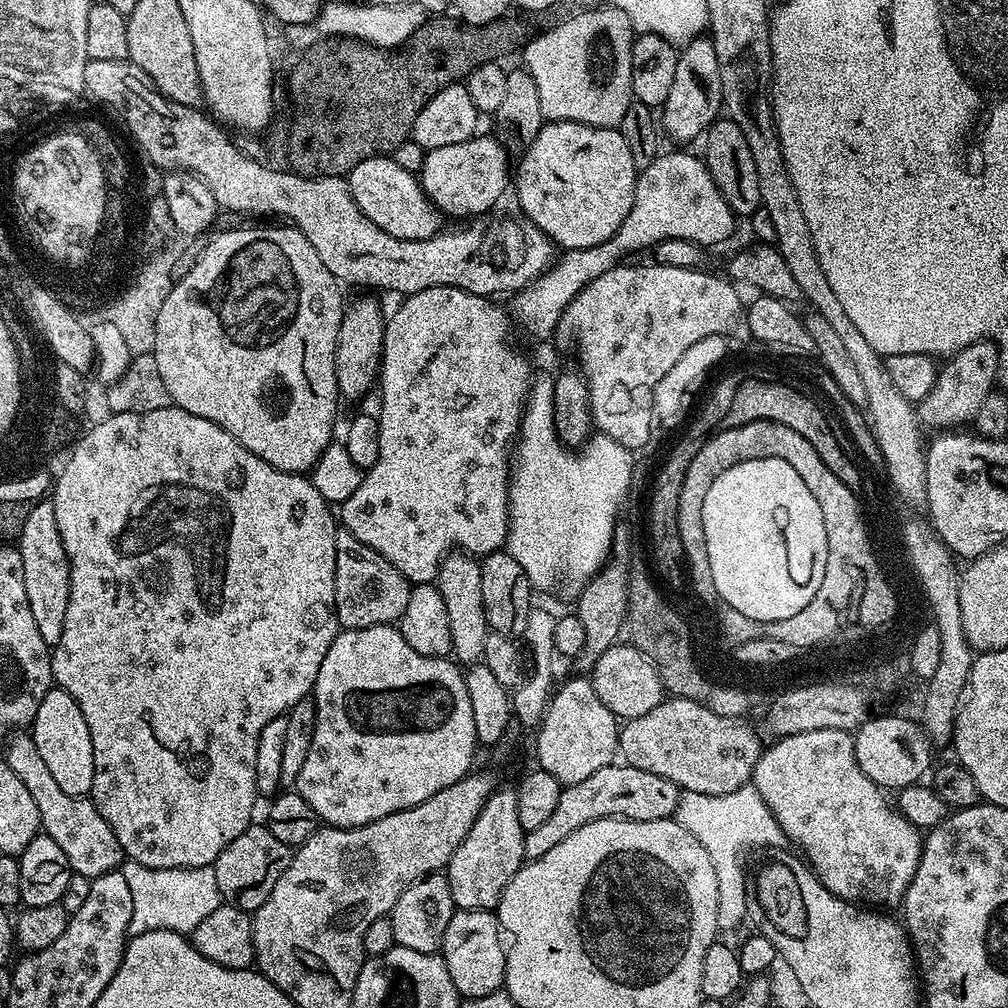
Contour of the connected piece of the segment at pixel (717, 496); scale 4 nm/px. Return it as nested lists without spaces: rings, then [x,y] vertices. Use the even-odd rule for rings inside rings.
[[[778,457],[754,458],[753,461],[738,462],[724,474],[714,479],[706,500],[702,505],[702,526],[706,526],[706,551],[710,554],[710,565],[714,573],[714,583],[718,586],[718,596],[732,610],[746,614],[746,618],[755,620],[777,620],[790,618],[818,594],[818,586],[822,586],[822,574],[826,574],[826,526],[822,522],[822,511],[818,510],[818,502],[810,494],[809,487],[802,482],[801,475],[794,470],[790,463]]]

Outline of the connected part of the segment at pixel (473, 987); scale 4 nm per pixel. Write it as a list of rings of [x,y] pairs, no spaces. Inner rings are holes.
[[[482,908],[453,911],[450,926],[446,926],[446,934],[442,938],[439,955],[443,956],[446,970],[450,970],[450,978],[461,997],[478,998],[503,985],[506,944],[500,941],[500,936],[502,929],[495,911]]]

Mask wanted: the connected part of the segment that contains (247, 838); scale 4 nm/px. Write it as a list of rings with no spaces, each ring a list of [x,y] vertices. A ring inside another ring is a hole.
[[[253,823],[242,834],[238,834],[238,838],[234,838],[234,842],[230,842],[222,854],[218,854],[214,867],[221,901],[249,914],[255,912],[258,906],[262,906],[262,902],[266,902],[266,898],[270,898],[274,882],[278,882],[286,866],[290,866],[292,853],[293,849],[278,842],[278,838],[274,838],[274,834],[270,834],[263,823]]]

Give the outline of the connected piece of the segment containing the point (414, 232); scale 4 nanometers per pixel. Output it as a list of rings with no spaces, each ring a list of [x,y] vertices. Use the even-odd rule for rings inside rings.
[[[391,155],[366,158],[366,162],[351,165],[346,179],[348,189],[362,214],[378,230],[403,240],[421,240],[436,236],[442,230],[442,214],[430,202],[430,198],[422,190],[417,173],[402,170]]]

